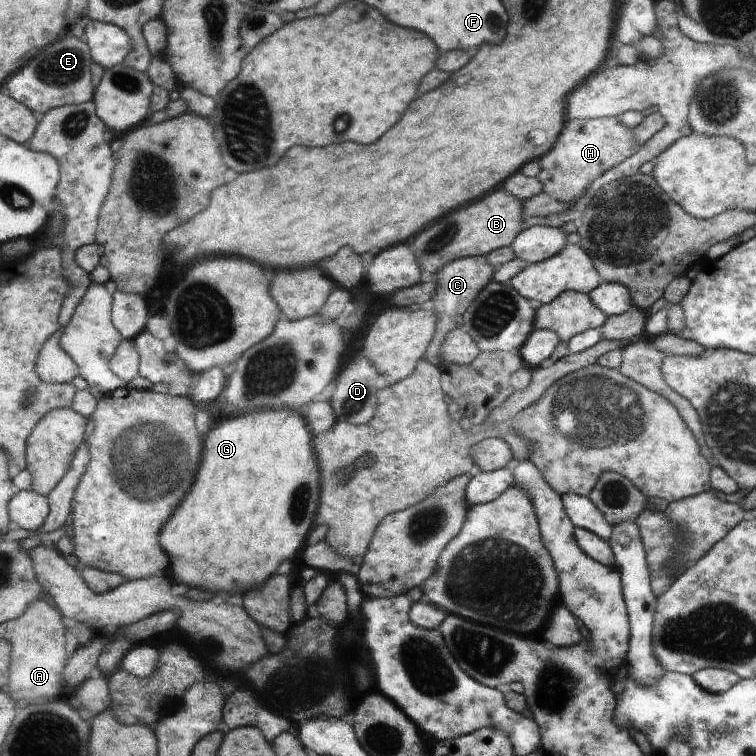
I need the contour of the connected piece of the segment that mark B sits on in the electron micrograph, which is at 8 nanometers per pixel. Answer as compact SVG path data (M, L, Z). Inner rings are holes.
M496 188L492 196L484 196L484 200L468 204L468 208L452 212L452 216L444 216L440 224L432 224L432 228L420 232L420 236L416 236L416 240L412 242L420 268L435 275L455 260L464 257L485 257L496 249L510 246L521 231L523 207L520 197L514 196L504 188Z

